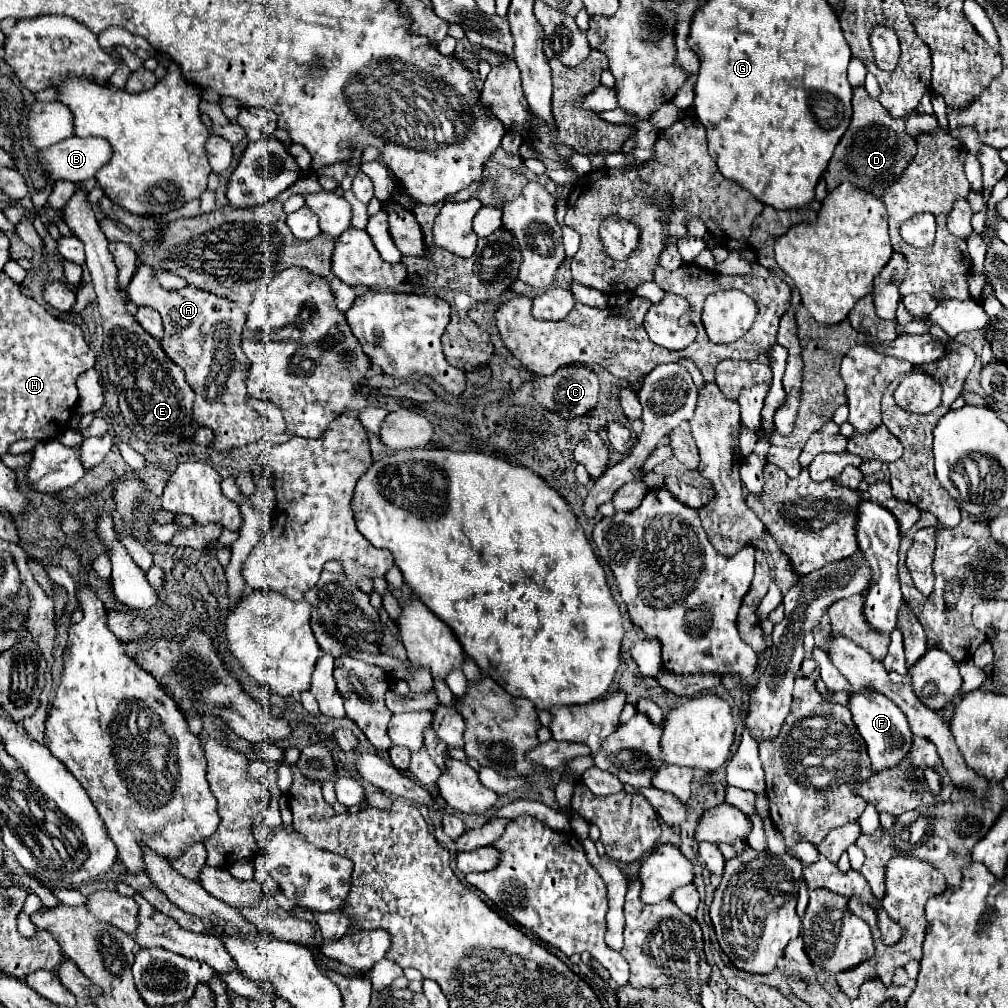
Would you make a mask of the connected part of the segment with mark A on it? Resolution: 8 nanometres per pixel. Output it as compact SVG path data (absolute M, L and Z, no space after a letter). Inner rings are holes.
M143 263L133 275L127 295L135 305L147 305L161 313L165 327L161 347L185 371L187 383L195 391L193 421L197 425L209 425L215 431L213 447L227 451L265 439L269 435L267 417L245 403L245 379L249 371L249 359L241 351L245 313L233 301L195 287L167 291L159 285L153 267Z

